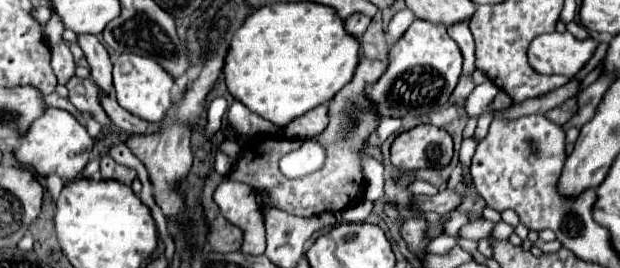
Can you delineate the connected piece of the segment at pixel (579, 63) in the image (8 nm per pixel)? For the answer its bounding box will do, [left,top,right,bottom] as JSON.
[528,32,598,78]

